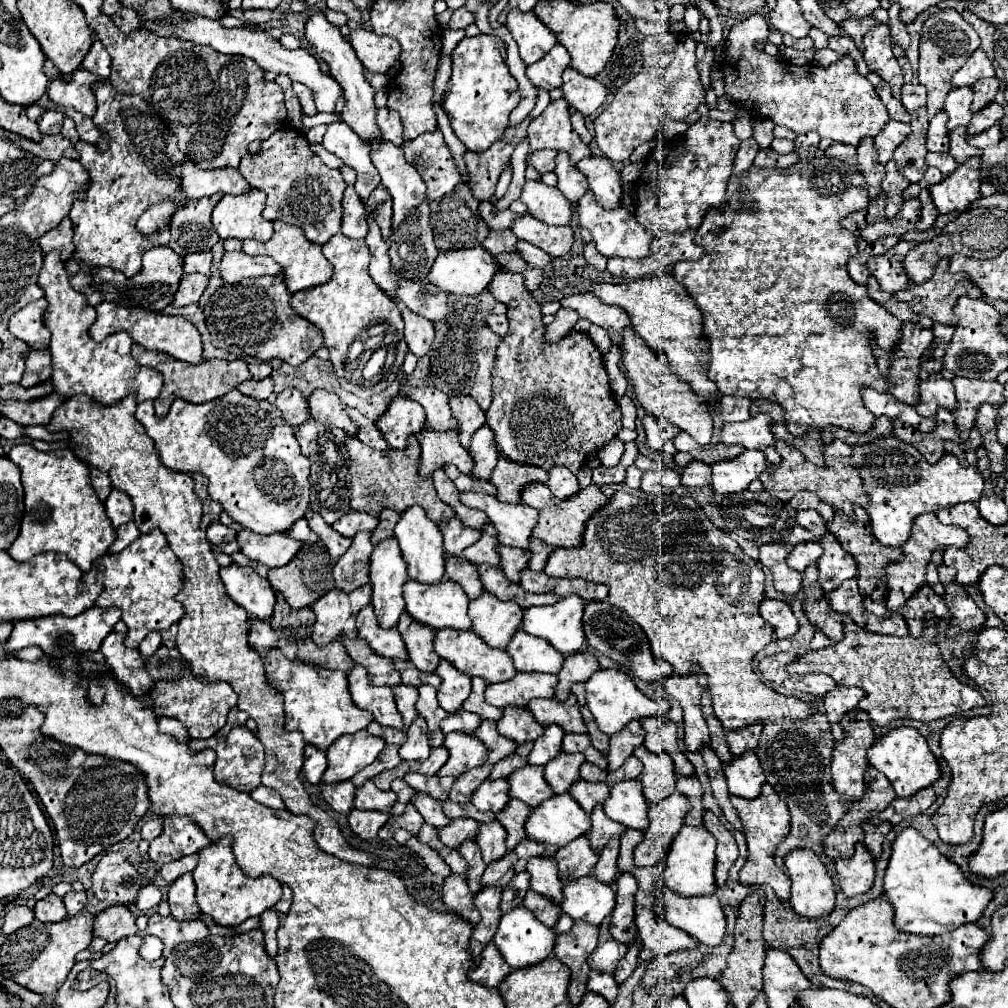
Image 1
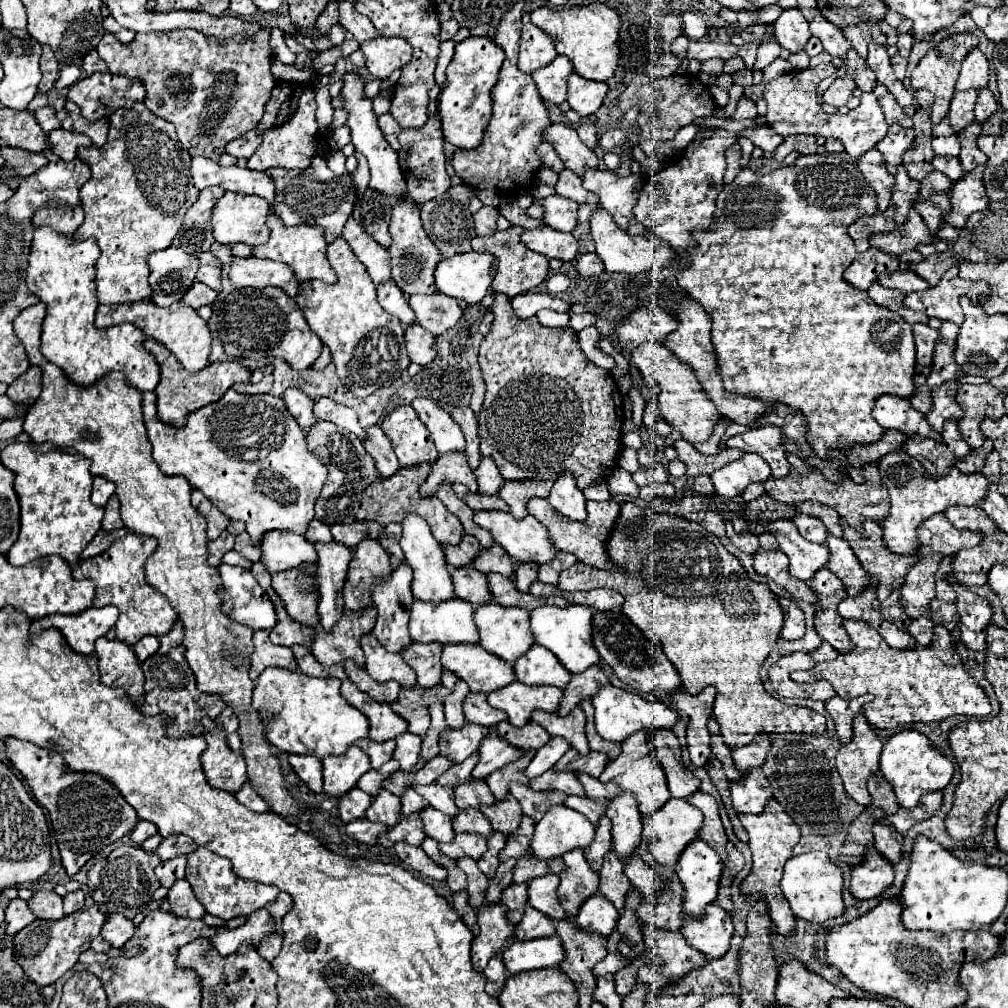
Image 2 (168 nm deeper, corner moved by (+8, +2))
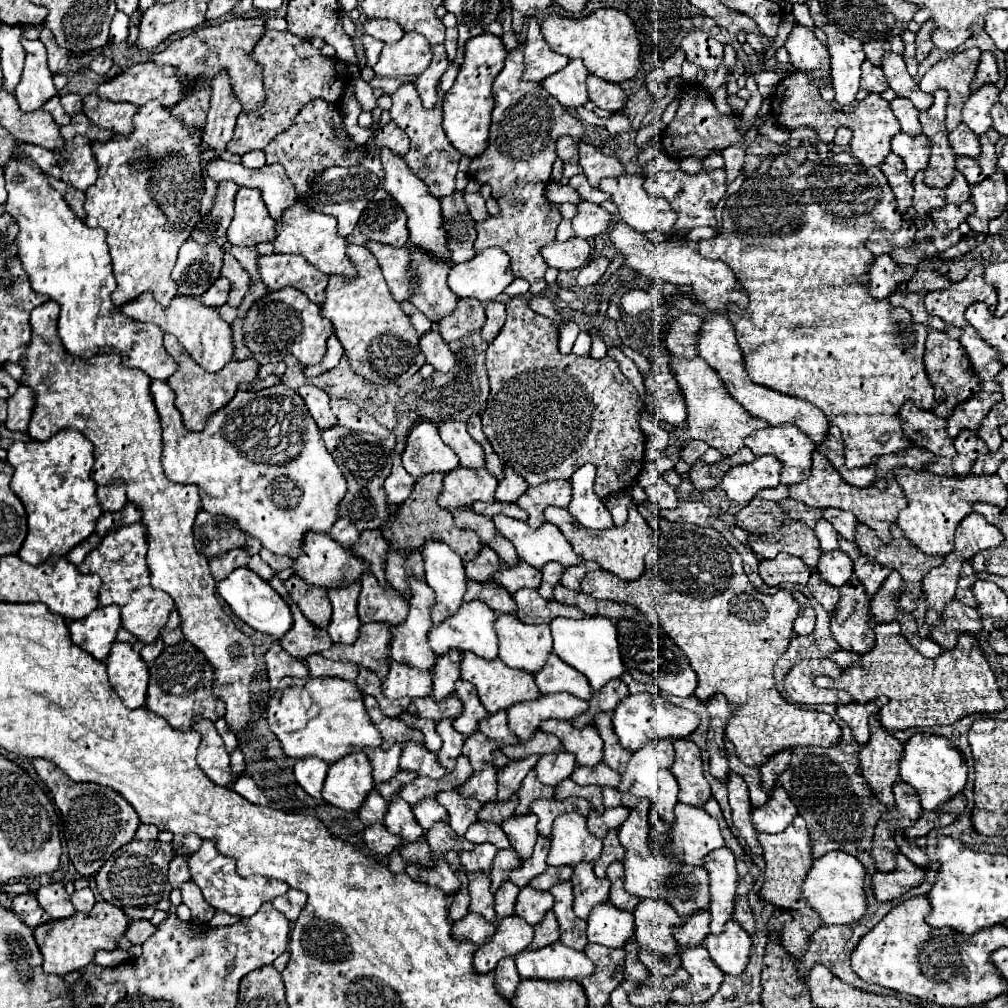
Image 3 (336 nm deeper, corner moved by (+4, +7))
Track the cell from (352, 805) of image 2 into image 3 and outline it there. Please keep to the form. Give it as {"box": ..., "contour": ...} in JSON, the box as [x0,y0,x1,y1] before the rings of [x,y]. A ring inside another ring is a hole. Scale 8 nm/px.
{"box":[358,790,388,826],"contour":[[[372,790],[370,796],[366,798],[366,804],[362,804],[362,812],[358,812],[358,818],[362,820],[364,826],[374,826],[384,820],[386,810],[388,810],[388,802],[376,790]]]}

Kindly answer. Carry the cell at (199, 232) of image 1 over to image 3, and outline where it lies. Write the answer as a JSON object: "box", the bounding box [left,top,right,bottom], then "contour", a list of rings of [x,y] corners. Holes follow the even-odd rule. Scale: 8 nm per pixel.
{"box":[192,180,238,246],"contour":[[[232,180],[220,182],[218,186],[218,198],[214,208],[210,210],[208,216],[204,216],[198,226],[194,228],[192,236],[198,242],[206,242],[206,240],[216,240],[220,246],[226,244],[226,230],[232,222],[234,216],[234,196],[238,192],[238,184]]]}

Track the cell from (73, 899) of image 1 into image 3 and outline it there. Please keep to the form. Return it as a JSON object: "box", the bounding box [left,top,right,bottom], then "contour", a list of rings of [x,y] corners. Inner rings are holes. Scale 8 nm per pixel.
{"box":[72,888,96,914],"contour":[[[92,888],[76,890],[76,892],[72,894],[72,904],[74,904],[76,912],[84,912],[84,914],[88,914],[88,912],[94,908],[94,904],[96,904],[96,896],[94,896]]]}

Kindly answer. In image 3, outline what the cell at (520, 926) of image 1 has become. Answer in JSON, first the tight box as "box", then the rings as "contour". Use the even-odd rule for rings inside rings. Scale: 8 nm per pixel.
{"box":[516,942,594,980],"contour":[[[554,942],[540,950],[526,950],[516,956],[518,974],[524,980],[582,980],[594,974],[594,964],[584,952],[562,942]]]}

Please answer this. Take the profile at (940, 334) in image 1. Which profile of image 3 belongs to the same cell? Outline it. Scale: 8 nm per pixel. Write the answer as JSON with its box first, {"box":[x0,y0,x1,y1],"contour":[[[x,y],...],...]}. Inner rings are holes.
{"box":[960,326,1004,392],"contour":[[[968,326],[968,328],[962,330],[960,344],[964,346],[966,354],[970,356],[974,374],[982,380],[982,390],[1000,392],[1000,384],[994,378],[1004,368],[1004,364],[1000,362],[996,348],[992,348],[990,344],[986,344],[972,326]]]}

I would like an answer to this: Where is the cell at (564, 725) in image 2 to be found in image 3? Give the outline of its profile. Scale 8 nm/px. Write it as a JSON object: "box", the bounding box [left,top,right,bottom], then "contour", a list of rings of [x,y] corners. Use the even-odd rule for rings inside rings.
{"box":[542,720,604,766],"contour":[[[546,720],[542,728],[546,734],[554,734],[560,738],[562,748],[566,752],[572,752],[580,766],[596,766],[604,760],[604,742],[598,736],[594,726],[586,726],[582,730],[574,728],[572,724],[558,722],[558,720]]]}

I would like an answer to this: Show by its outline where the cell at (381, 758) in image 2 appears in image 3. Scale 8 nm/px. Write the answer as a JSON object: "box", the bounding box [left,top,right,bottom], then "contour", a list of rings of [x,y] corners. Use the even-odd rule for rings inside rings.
{"box":[364,744,402,784],"contour":[[[394,744],[386,752],[380,750],[380,748],[366,748],[364,754],[370,760],[374,784],[386,782],[386,780],[390,780],[392,776],[396,776],[400,772],[400,766],[398,766],[398,760],[400,760],[400,754],[402,754],[402,746],[400,744]]]}

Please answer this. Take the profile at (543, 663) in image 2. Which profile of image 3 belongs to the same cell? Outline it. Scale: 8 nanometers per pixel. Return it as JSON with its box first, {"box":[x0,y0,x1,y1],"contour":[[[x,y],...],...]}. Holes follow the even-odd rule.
{"box":[534,654,592,700],"contour":[[[556,654],[550,656],[550,660],[546,662],[546,668],[542,668],[542,672],[538,672],[538,676],[534,678],[540,688],[540,694],[568,692],[582,700],[592,698],[592,688],[586,676],[582,676],[578,670],[564,664],[564,660],[560,660]]]}

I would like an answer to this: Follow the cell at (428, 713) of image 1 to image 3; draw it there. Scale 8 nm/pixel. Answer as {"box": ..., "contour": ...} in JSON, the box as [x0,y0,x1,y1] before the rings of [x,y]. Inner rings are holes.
{"box":[436,720,466,772],"contour":[[[442,720],[442,724],[436,726],[440,738],[442,738],[442,750],[438,752],[438,762],[452,772],[456,768],[456,758],[462,754],[462,746],[466,736],[462,736],[460,732],[454,732],[452,728],[452,720]]]}

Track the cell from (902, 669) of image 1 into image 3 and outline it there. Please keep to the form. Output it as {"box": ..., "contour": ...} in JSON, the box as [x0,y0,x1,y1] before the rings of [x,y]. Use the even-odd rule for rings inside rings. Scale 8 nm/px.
{"box":[814,622,1006,732],"contour":[[[898,622],[876,624],[874,634],[876,646],[864,654],[858,664],[846,668],[838,680],[820,676],[814,684],[818,688],[846,690],[858,704],[886,696],[890,702],[882,708],[882,726],[888,732],[920,726],[948,726],[970,714],[1000,712],[1006,708],[996,676],[976,638],[960,636],[954,650],[946,650],[938,658],[926,658],[902,636]]]}

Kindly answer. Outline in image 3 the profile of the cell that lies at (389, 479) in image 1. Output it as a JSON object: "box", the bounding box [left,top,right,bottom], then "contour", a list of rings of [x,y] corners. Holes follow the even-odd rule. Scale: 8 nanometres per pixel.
{"box":[382,472,482,564],"contour":[[[438,472],[422,476],[422,480],[418,480],[414,484],[412,496],[398,508],[396,514],[390,516],[390,520],[384,524],[382,532],[390,540],[390,546],[394,550],[398,550],[402,556],[408,556],[412,550],[422,550],[422,546],[428,540],[436,540],[436,542],[448,544],[466,564],[466,562],[470,562],[478,556],[478,552],[482,548],[482,542],[474,532],[466,532],[466,530],[456,528],[452,514],[438,506],[438,496],[442,492],[442,478],[444,476],[438,474]]]}

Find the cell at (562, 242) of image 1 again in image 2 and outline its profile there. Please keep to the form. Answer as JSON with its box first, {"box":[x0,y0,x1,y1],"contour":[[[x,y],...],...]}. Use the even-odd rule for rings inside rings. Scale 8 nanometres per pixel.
{"box":[522,225,578,261],"contour":[[[540,225],[536,229],[524,229],[522,243],[528,249],[538,251],[548,259],[556,257],[560,261],[574,259],[576,251],[578,251],[578,241],[572,237],[572,233],[562,233],[562,231],[546,227],[546,225]]]}

